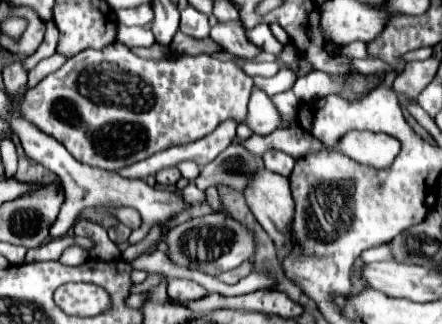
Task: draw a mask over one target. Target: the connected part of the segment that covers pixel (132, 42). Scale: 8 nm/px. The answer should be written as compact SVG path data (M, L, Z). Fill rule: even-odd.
M129 26L117 28L117 40L125 46L153 46L155 42L149 28L129 28Z

